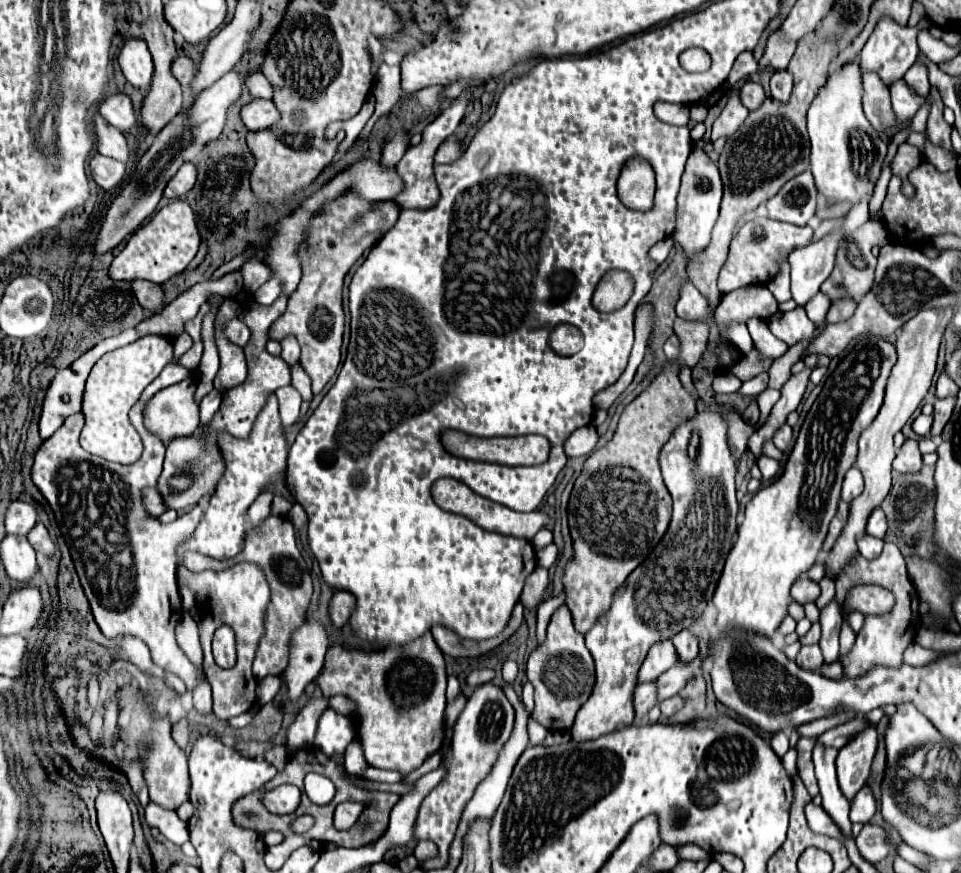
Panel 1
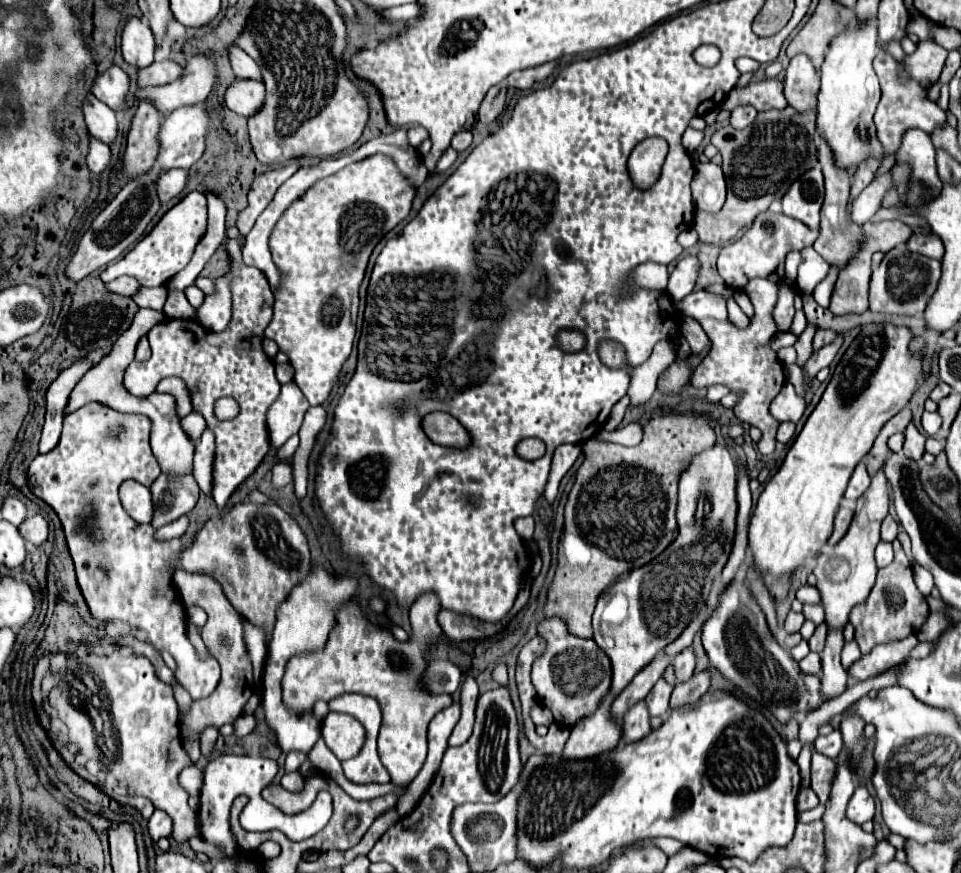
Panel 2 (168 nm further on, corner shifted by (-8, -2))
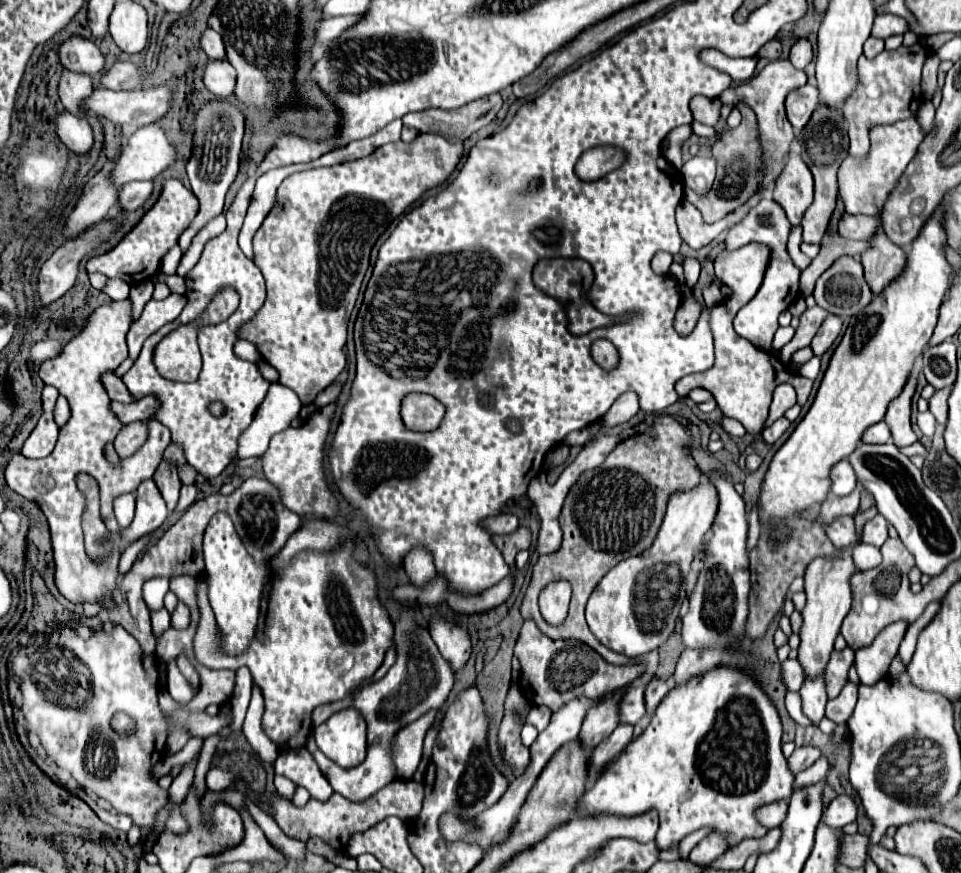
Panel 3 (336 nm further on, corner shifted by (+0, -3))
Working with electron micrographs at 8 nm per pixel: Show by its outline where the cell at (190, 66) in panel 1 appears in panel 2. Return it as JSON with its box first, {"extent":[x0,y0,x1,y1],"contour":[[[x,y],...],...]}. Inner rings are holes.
{"extent":[137,61,183,87],"contour":[[[161,61],[153,63],[145,69],[137,71],[137,85],[139,87],[151,87],[151,85],[165,85],[171,83],[181,75],[183,67],[179,67],[175,61]]]}

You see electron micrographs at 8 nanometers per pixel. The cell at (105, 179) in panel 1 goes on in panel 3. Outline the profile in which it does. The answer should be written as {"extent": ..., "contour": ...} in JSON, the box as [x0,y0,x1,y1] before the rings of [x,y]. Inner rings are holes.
{"extent":[57,112,93,156],"contour":[[[61,112],[57,116],[57,134],[61,142],[77,156],[85,156],[93,148],[93,132],[85,118],[77,118],[69,112]]]}

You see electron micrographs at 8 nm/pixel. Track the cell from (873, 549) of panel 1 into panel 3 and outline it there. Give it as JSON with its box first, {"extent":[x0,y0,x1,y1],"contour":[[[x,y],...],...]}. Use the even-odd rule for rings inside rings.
{"extent":[853,544,881,570],"contour":[[[857,544],[857,550],[853,550],[853,560],[857,562],[857,568],[869,570],[881,564],[881,550],[871,546],[871,544]]]}

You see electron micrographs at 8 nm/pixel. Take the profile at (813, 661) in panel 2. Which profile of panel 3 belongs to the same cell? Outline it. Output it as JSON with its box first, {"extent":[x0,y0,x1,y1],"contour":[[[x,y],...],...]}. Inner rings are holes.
{"extent":[781,658,805,692],"contour":[[[789,658],[781,664],[781,670],[783,670],[783,676],[785,676],[785,684],[791,692],[799,692],[803,680],[805,680],[805,672],[803,672],[803,666],[797,658]]]}

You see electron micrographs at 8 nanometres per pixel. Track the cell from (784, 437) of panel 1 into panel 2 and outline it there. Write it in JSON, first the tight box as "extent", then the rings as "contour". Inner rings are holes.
{"extent":[777,421,795,443],"contour":[[[791,421],[781,423],[779,431],[777,431],[777,441],[779,443],[787,443],[793,437],[793,433],[795,433],[795,423],[791,423]]]}

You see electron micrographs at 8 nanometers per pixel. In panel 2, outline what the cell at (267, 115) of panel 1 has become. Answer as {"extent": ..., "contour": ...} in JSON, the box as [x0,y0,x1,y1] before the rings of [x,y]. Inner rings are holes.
{"extent":[225,79,265,117],"contour":[[[235,79],[225,91],[225,105],[243,117],[253,115],[263,105],[263,101],[265,87],[261,81]]]}

